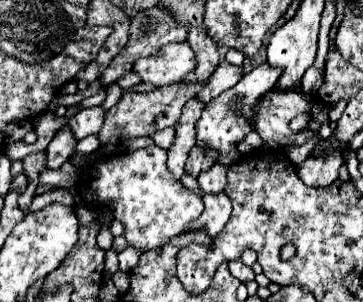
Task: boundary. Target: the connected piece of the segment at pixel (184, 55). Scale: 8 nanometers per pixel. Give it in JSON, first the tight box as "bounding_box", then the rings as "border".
{"bounding_box":[133,44,195,86],"border":[[[167,44],[159,56],[141,58],[135,62],[133,72],[143,80],[155,86],[167,86],[181,82],[195,68],[193,52],[189,44]]]}

